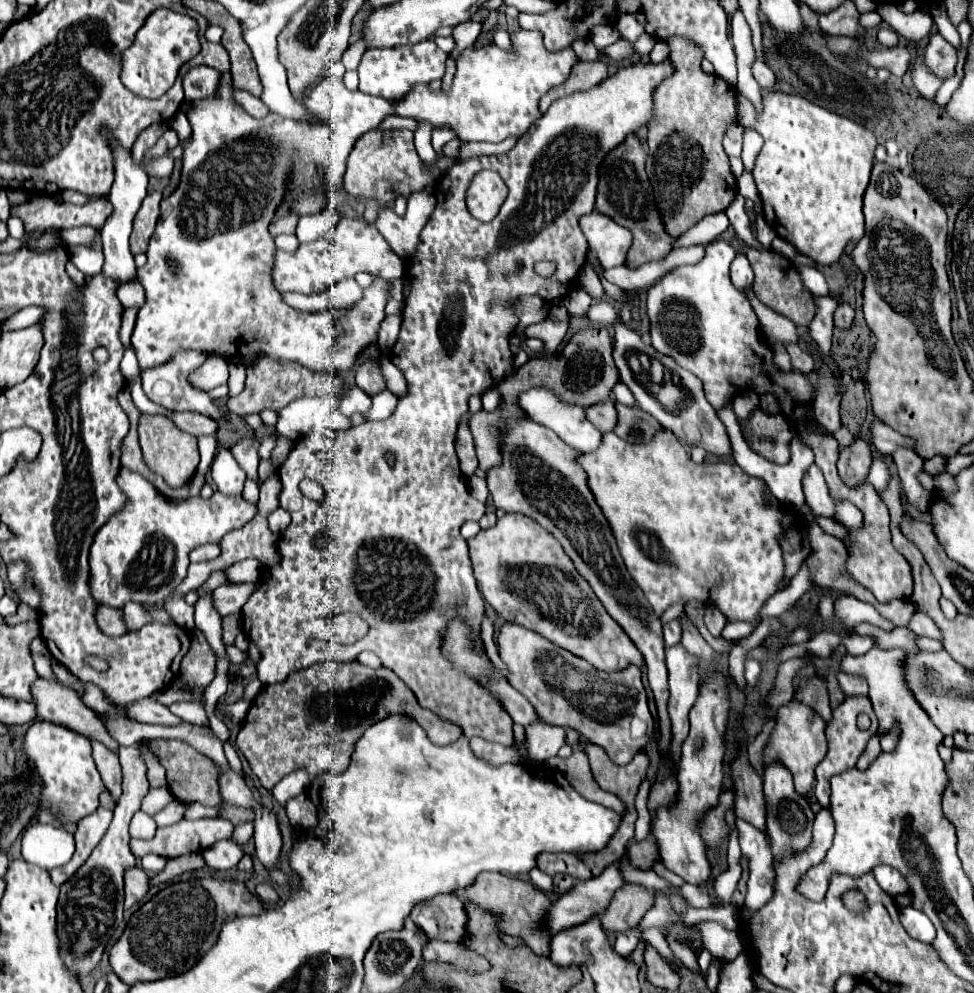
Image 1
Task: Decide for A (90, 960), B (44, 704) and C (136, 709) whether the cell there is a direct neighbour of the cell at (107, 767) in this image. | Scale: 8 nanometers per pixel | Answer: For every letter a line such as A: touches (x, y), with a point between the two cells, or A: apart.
A: touches (122, 776)
B: touches (104, 745)
C: apart

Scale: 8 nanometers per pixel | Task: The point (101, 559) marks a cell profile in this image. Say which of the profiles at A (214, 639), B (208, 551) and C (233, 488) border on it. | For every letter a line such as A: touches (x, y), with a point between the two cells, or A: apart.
A: touches (192, 616)
B: touches (198, 546)
C: touches (228, 494)

